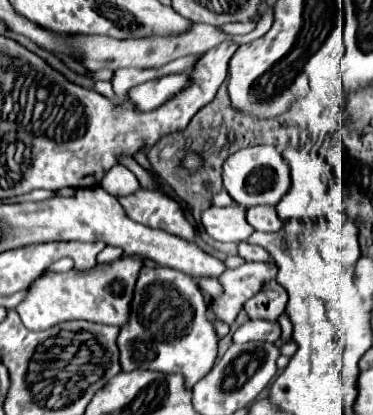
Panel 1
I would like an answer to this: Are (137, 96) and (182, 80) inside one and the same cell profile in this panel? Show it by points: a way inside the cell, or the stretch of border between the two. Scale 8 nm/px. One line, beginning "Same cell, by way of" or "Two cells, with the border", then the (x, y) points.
Same cell, by way of (150, 98)

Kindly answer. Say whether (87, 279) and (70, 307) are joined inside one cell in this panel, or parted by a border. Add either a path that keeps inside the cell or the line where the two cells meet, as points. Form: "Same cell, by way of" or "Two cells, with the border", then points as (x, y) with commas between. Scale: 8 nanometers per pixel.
Same cell, by way of (74, 288)

